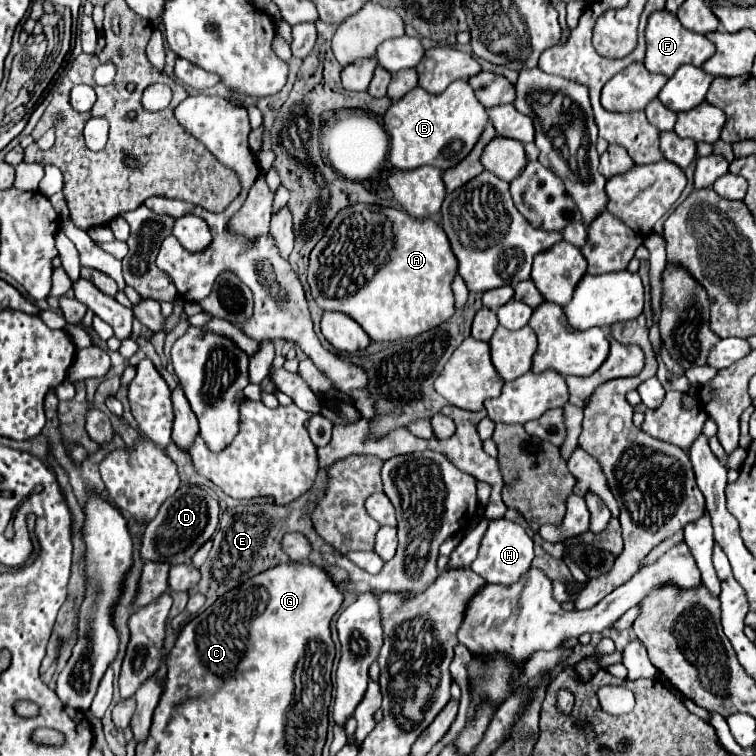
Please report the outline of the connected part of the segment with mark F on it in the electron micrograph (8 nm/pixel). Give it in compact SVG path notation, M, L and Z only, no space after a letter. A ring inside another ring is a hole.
M658 10L648 18L646 26L646 53L644 66L648 72L672 76L682 64L702 66L712 54L716 52L716 46L710 44L710 40L704 34L692 32L680 24L676 14L670 14L668 10Z

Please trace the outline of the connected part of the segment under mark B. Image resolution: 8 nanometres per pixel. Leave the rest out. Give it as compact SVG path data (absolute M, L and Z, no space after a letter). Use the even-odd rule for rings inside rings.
M456 80L446 92L434 96L422 88L410 90L394 102L384 114L384 128L390 134L390 162L398 170L414 170L424 164L448 170L460 164L476 146L488 122L486 108L478 102L472 86L466 80Z

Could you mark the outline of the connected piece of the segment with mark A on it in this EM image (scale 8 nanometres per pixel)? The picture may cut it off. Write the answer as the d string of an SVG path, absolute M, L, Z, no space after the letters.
M358 204L340 210L324 238L312 250L308 284L322 310L350 314L374 342L394 342L428 332L454 314L454 294L450 286L456 270L458 260L450 250L446 232L434 220L416 220L396 208Z

